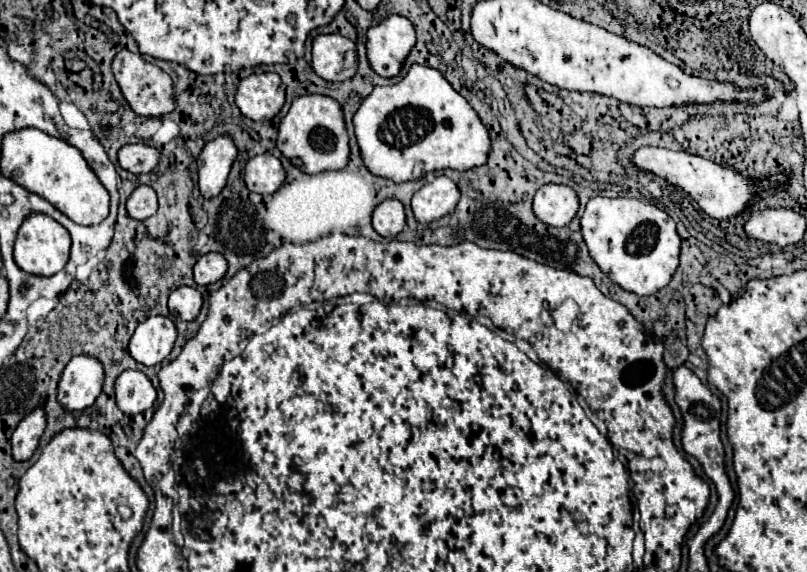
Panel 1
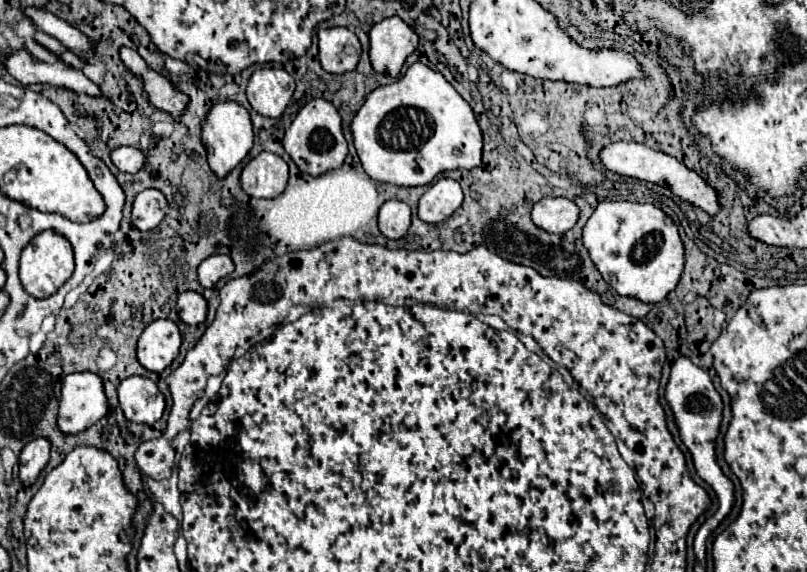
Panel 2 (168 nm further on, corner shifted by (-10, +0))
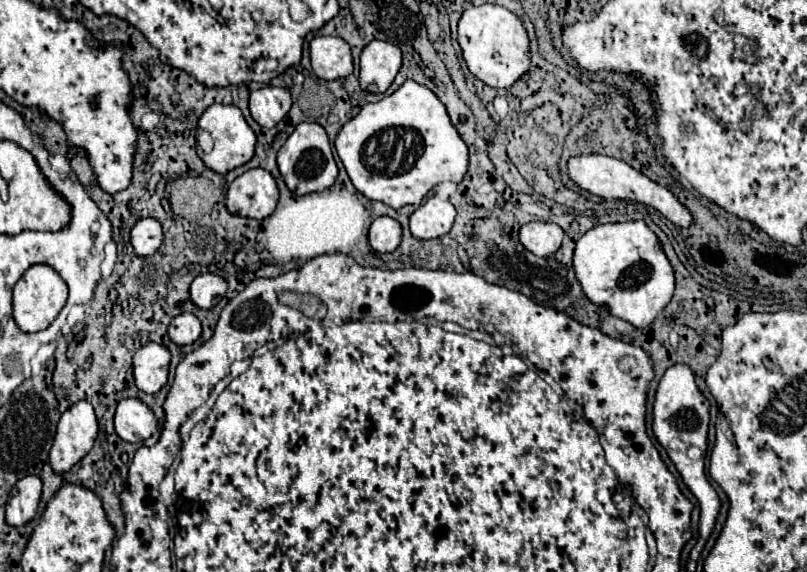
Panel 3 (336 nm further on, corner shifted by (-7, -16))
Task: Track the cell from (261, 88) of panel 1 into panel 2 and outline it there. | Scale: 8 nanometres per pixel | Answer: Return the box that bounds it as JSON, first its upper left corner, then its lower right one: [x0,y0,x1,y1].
[246,68,294,118]

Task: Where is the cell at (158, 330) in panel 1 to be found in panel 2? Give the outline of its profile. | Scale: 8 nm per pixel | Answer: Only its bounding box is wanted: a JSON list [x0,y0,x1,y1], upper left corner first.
[138,320,182,372]

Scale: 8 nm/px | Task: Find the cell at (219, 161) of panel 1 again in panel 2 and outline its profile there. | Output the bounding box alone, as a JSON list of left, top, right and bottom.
[202,100,254,178]

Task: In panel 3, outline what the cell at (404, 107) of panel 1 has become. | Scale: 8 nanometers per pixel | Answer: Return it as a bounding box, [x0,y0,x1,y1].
[337,80,469,208]

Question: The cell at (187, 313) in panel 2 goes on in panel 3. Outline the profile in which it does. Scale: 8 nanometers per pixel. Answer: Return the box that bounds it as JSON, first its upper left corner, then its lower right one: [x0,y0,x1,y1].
[169,314,201,346]

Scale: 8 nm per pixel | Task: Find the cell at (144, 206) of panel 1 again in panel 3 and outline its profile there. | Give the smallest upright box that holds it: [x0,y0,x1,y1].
[131,218,163,256]

